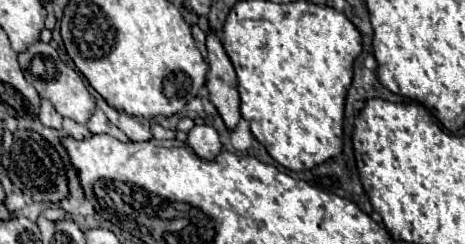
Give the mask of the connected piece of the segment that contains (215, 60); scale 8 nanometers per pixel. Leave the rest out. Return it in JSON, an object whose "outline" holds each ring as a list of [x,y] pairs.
{"outline":[[[212,30],[206,34],[206,48],[210,64],[208,82],[206,82],[210,90],[210,102],[216,106],[222,120],[232,130],[240,120],[240,96],[238,96],[236,72],[232,68],[228,54],[224,52],[222,42]]]}

